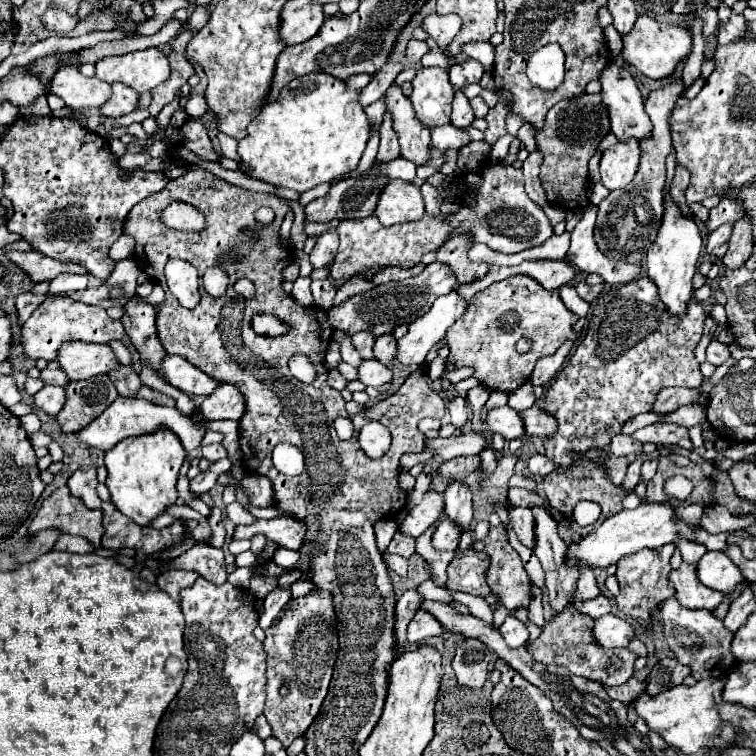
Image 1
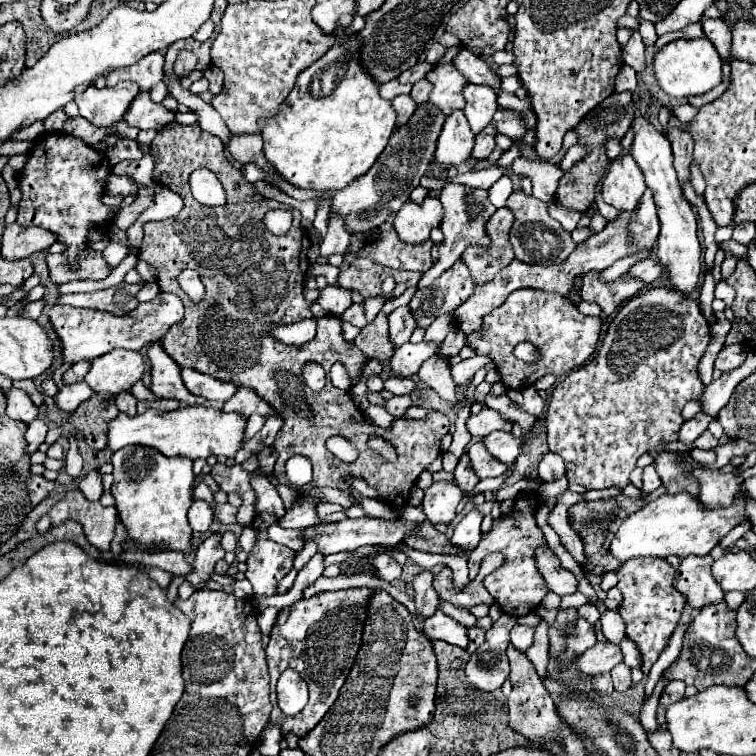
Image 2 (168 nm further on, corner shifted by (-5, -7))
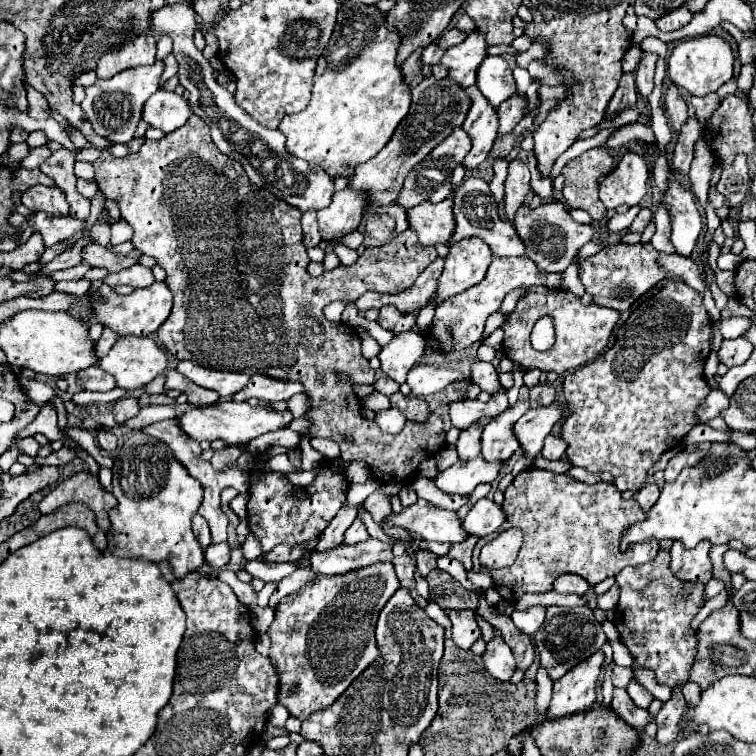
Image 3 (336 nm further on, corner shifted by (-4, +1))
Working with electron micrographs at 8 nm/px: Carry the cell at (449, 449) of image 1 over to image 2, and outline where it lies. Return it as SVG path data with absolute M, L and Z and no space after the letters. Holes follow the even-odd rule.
M493 432L483 438L483 444L495 458L511 466L517 460L517 456L523 452L525 442L523 438L513 436L513 432Z

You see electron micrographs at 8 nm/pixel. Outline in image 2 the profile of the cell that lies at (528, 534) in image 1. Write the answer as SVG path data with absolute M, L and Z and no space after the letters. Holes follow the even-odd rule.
M551 548L537 550L537 566L547 582L547 588L557 596L577 592L577 576L561 566L559 558L553 554Z

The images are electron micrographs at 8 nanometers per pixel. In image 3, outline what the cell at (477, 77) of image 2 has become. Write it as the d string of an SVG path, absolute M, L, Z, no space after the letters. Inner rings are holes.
M502 56L484 58L484 62L476 70L476 86L494 108L498 108L512 96L512 92L516 92L512 70Z

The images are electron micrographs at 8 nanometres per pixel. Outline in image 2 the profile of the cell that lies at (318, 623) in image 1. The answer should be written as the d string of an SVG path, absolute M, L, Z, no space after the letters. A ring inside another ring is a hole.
M351 588L339 592L321 592L309 600L301 598L297 604L279 612L277 622L271 630L271 640L267 646L267 666L271 674L271 684L277 684L277 678L283 670L293 668L309 684L309 704L295 716L287 716L273 704L271 720L283 728L283 734L293 732L299 738L305 736L311 728L321 722L327 710L339 696L341 686L353 668L357 652L361 648L361 632L367 618L367 606L375 590L371 588Z

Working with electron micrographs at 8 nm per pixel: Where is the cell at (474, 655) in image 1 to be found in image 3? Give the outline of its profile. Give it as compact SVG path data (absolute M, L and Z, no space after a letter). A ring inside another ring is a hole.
M498 634L486 644L486 652L482 654L482 660L484 660L486 672L502 682L510 680L510 676L516 670L516 660L514 660L508 644Z

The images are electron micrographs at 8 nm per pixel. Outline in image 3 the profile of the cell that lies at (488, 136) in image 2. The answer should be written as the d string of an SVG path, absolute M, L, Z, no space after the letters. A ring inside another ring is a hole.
M514 94L504 104L500 104L500 108L498 108L498 122L500 122L500 126L498 126L496 140L500 140L506 134L510 134L514 130L514 126L522 120L522 116L524 116L524 100L520 100L518 94Z

